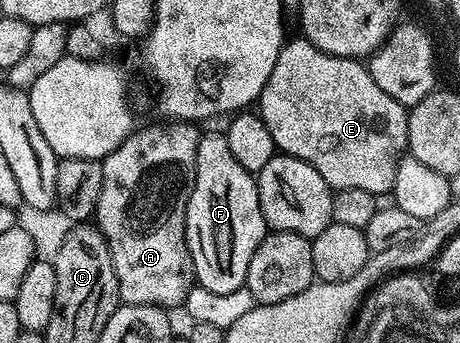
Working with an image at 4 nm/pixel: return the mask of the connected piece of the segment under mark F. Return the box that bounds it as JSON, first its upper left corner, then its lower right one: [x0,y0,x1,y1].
[187,132,269,295]

